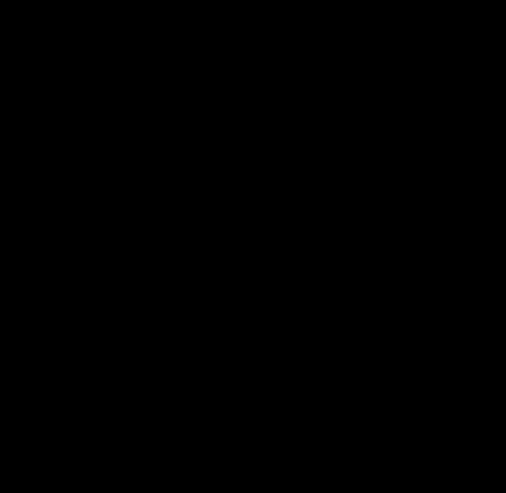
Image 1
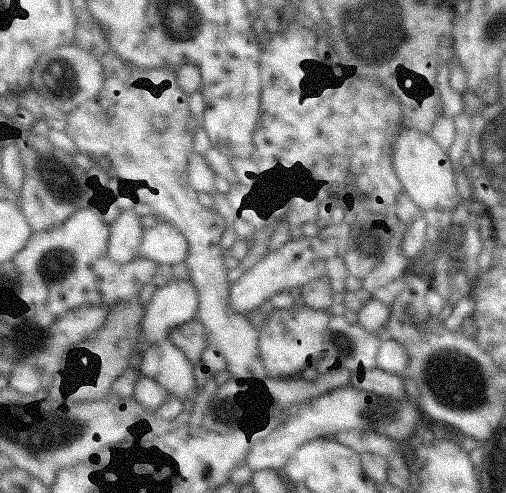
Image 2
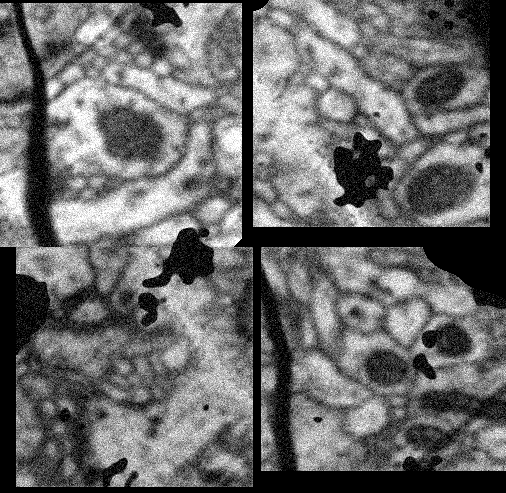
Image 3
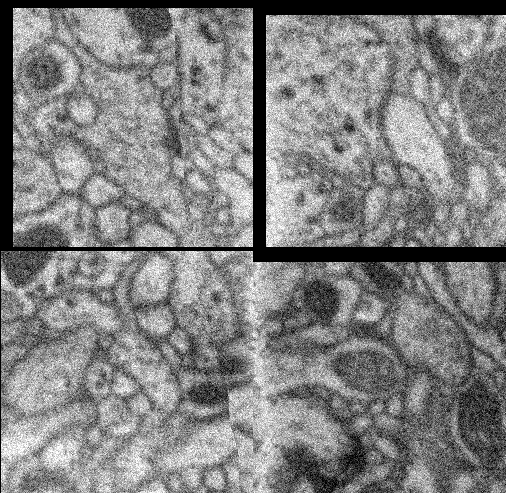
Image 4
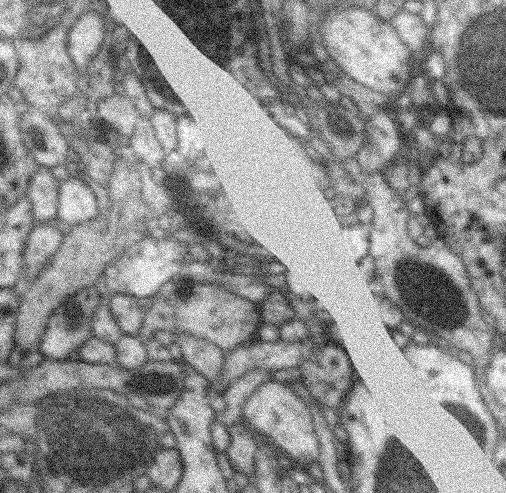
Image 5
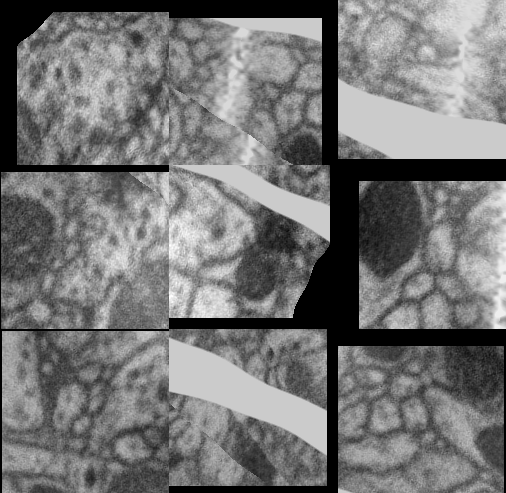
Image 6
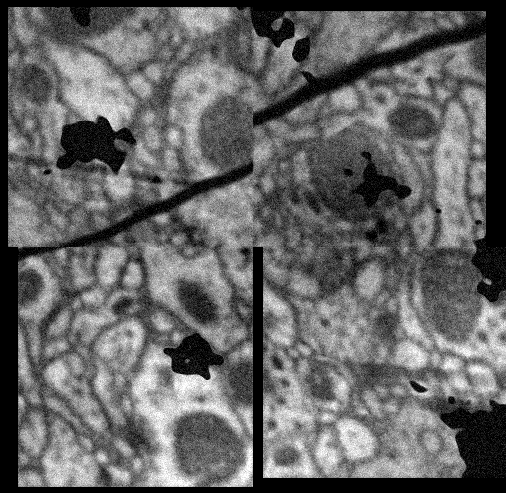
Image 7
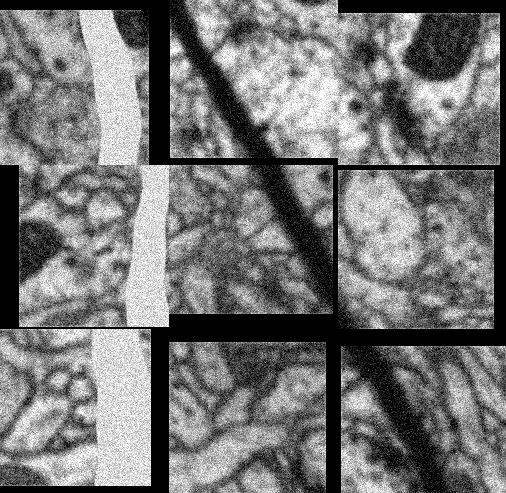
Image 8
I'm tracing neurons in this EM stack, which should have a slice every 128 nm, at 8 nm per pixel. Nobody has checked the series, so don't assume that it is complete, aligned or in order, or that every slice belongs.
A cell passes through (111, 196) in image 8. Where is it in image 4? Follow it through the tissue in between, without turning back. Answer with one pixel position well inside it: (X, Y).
(113, 221)

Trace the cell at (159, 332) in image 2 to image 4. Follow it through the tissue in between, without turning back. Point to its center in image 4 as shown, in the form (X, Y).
(152, 283)

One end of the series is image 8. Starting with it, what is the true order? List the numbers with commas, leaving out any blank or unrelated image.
8, 4, 2, 6, 5, 7, 3

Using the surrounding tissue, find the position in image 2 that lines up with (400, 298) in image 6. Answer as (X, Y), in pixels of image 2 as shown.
(388, 335)

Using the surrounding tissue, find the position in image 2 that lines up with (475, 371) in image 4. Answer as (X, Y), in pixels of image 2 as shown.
(505, 425)

